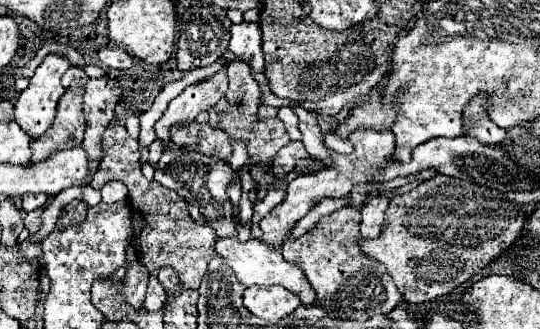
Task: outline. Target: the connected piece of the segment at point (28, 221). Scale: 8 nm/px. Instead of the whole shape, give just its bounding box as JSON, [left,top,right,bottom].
[24,207,44,233]

